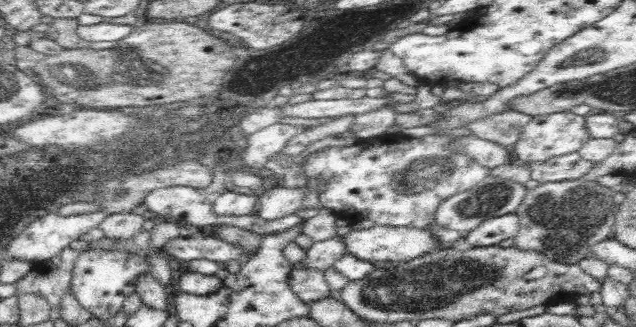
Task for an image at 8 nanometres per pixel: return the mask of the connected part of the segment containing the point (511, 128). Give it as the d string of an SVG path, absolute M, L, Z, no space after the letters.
M509 109L465 123L464 127L476 137L511 149L523 126L530 120L531 116Z

